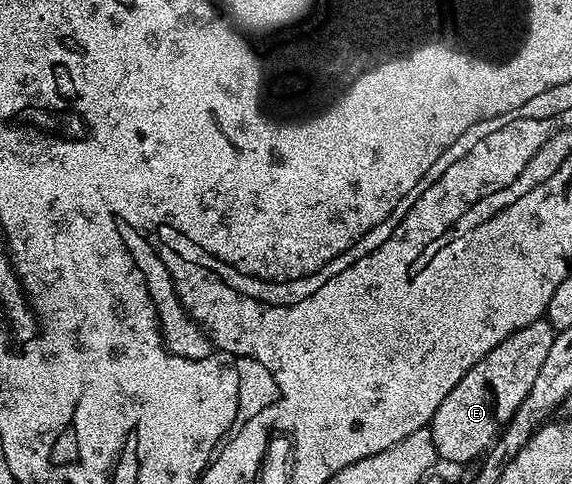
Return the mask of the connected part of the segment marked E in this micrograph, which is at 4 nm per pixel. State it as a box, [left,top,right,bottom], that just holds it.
[430,318,556,464]

